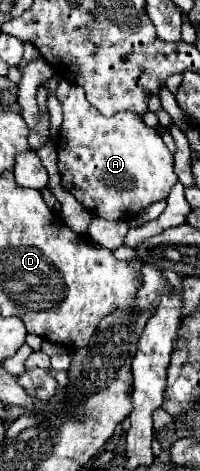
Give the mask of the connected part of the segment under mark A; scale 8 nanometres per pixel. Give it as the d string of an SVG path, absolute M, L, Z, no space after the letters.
M72 87L68 99L62 103L64 109L64 123L56 141L58 149L58 169L62 175L64 187L96 217L118 221L126 215L138 215L148 205L166 199L178 181L174 173L174 157L164 145L162 137L156 129L140 123L140 115L132 113L116 113L112 117L100 115L96 107L86 101L82 87Z

